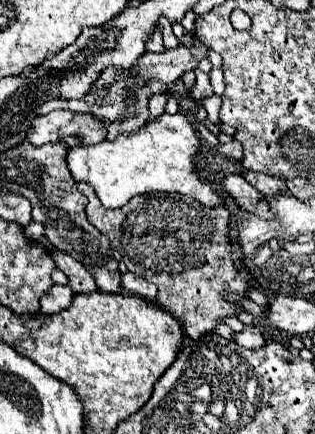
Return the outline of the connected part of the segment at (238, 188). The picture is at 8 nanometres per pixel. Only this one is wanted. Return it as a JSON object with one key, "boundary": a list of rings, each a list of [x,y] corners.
{"boundary":[[[227,175],[221,179],[221,187],[237,201],[237,205],[261,219],[271,219],[273,215],[269,215],[269,205],[265,203],[265,197],[255,189],[249,187],[249,183],[245,183],[245,179],[241,179],[241,175]]]}

